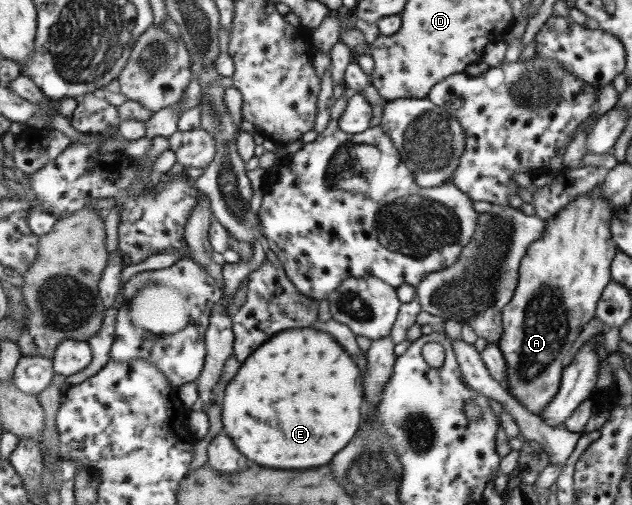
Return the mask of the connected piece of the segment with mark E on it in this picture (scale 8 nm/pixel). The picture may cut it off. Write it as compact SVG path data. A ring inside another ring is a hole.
M294 328L258 348L224 396L224 430L238 450L268 468L330 464L362 424L364 377L357 361L330 334Z

